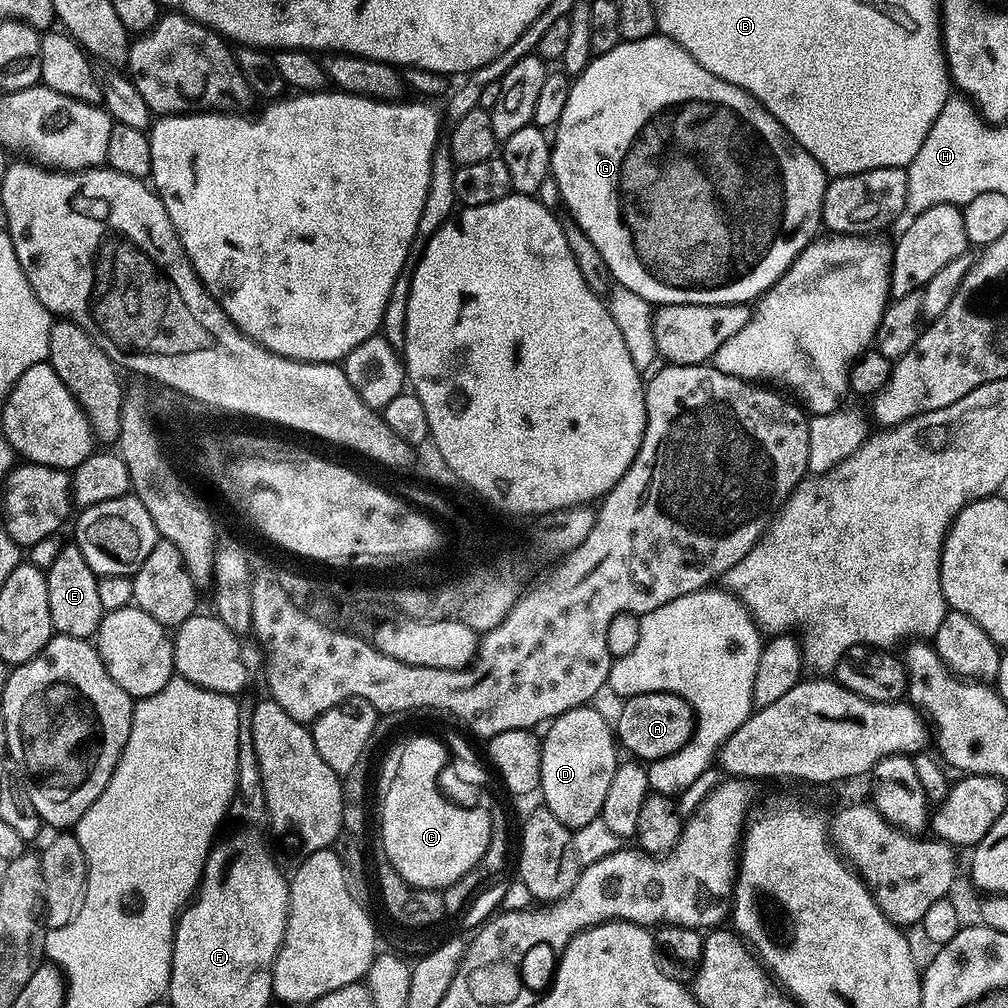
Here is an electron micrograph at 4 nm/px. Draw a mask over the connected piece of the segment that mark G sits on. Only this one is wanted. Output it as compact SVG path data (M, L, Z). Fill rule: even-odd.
M659 34L641 40L625 40L614 50L593 55L586 70L571 81L570 98L562 109L562 118L551 137L552 171L551 179L556 180L560 200L572 215L571 223L594 242L598 254L608 267L609 277L619 287L634 290L653 306L661 304L748 304L764 295L782 274L798 258L800 251L812 243L821 231L820 211L824 201L824 191L828 189L829 175L824 167L787 130L758 103L752 95L698 66L678 42Z

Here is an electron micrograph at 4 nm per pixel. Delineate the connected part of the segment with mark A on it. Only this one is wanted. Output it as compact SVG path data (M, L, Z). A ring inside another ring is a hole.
M651 692L650 694L638 694L629 696L624 701L622 712L614 723L614 736L619 747L628 751L629 757L640 762L661 760L686 746L686 742L692 738L692 730L696 726L696 717L692 707L681 696L675 696L669 692Z

